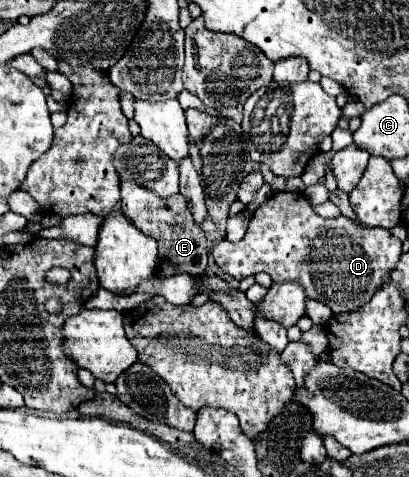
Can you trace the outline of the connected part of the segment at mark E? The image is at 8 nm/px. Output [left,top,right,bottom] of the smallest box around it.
[121,181,207,279]

